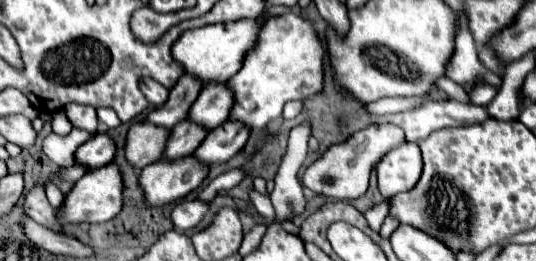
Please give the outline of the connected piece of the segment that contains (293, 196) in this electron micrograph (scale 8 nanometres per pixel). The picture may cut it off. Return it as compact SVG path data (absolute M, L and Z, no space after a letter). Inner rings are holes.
M305 120L291 130L287 154L279 166L275 176L275 188L271 192L271 202L277 210L279 220L289 220L291 216L299 216L305 208L305 198L301 192L301 184L297 180L297 170L303 164L309 148L307 138L311 134L311 122Z

